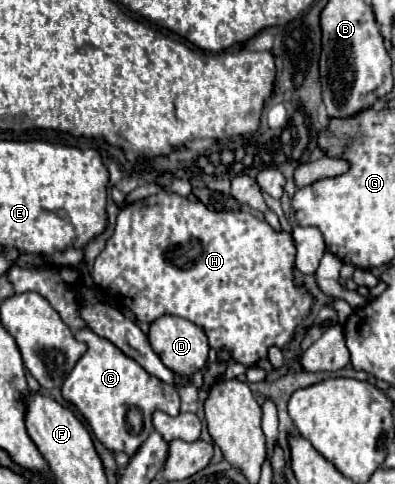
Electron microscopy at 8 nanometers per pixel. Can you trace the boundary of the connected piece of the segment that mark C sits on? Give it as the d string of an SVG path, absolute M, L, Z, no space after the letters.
M82 328L76 340L86 342L86 354L76 362L74 370L62 384L62 398L78 408L94 436L112 452L126 452L132 456L152 432L152 412L162 410L172 416L180 410L180 396L172 384L164 384L150 376L138 362L128 358L110 340L96 336L92 330Z

